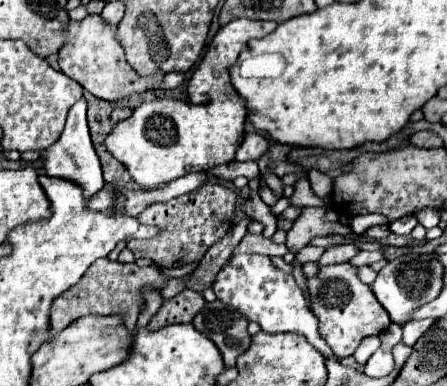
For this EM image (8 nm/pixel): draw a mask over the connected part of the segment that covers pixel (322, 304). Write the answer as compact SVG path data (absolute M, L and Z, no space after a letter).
M334 264L322 266L316 276L306 278L310 292L310 308L320 320L320 336L332 348L336 358L348 358L358 348L360 340L366 336L378 336L386 326L392 324L390 316L382 308L382 304L374 298L372 290L362 284L356 276L356 268L352 264Z

